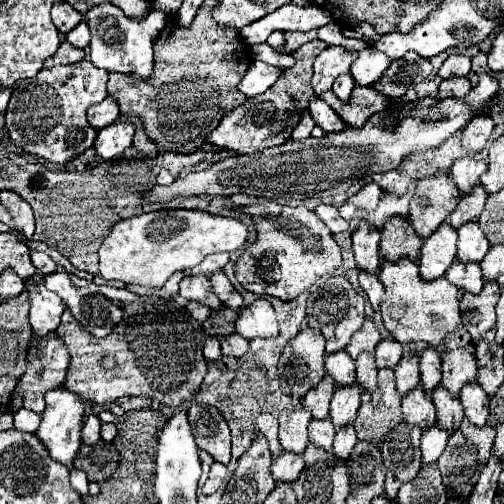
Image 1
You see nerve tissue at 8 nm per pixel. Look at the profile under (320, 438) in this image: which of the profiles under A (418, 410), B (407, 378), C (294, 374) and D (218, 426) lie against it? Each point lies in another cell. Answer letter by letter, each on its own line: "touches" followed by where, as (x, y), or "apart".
A: apart
B: apart
C: apart
D: apart

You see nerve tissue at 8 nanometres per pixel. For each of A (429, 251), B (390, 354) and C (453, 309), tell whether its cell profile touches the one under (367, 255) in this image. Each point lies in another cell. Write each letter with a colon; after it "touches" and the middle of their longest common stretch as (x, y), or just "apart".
A: apart
B: apart
C: touches (380, 268)

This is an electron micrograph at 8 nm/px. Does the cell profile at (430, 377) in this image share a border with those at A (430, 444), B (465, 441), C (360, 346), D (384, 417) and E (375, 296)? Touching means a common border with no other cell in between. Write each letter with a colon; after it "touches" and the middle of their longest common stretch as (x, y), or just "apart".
A: apart
B: apart
C: apart
D: apart
E: apart

